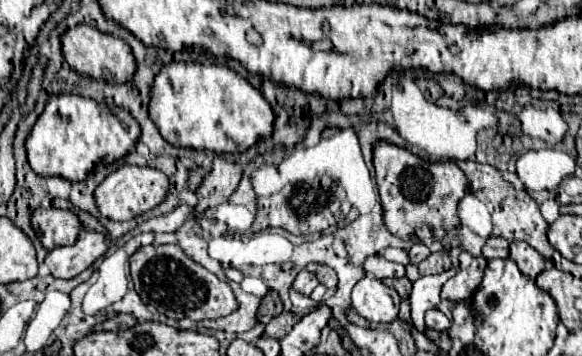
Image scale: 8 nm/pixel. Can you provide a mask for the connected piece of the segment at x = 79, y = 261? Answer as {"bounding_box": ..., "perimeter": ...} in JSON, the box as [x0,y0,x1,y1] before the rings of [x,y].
{"bounding_box":[44,229,106,279],"perimeter":[[[82,229],[76,243],[68,247],[52,249],[44,263],[50,267],[50,273],[56,279],[72,279],[88,269],[98,257],[106,253],[106,237],[88,229]]]}

